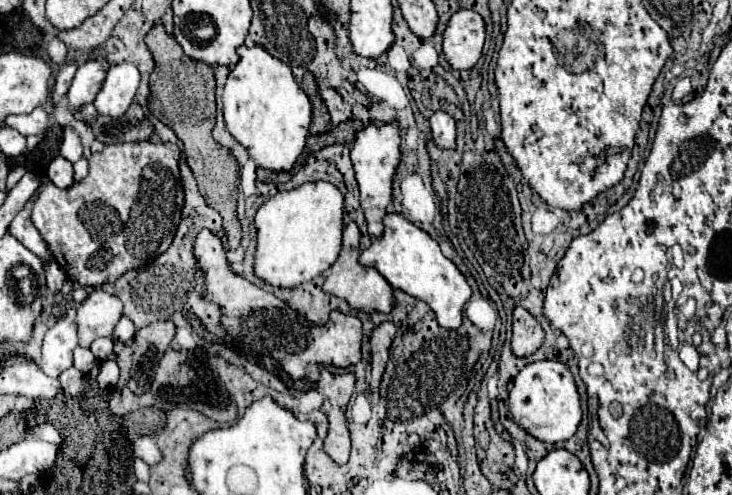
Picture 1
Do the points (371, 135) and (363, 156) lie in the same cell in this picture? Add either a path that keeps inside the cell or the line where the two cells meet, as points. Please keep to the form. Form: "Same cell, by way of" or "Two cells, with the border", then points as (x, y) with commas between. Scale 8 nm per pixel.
Same cell, by way of (371, 146)

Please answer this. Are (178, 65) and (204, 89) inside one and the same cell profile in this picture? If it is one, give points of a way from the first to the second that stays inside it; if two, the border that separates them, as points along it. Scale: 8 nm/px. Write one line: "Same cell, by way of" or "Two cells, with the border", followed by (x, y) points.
Same cell, by way of (185, 85)

